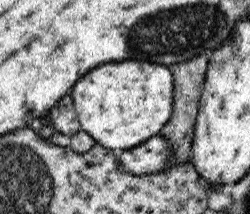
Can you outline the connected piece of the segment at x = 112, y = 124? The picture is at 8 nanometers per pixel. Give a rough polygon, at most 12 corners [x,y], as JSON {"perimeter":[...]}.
{"perimeter":[[95,68],[73,86],[81,128],[126,151],[169,122],[173,74]]}

